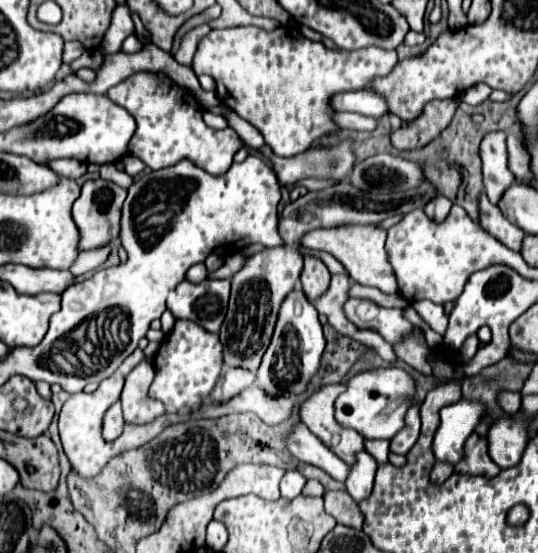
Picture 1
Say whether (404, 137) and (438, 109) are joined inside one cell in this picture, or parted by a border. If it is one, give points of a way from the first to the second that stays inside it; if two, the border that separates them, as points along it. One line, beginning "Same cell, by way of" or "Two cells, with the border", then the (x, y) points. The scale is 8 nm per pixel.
Same cell, by way of (420, 122)

